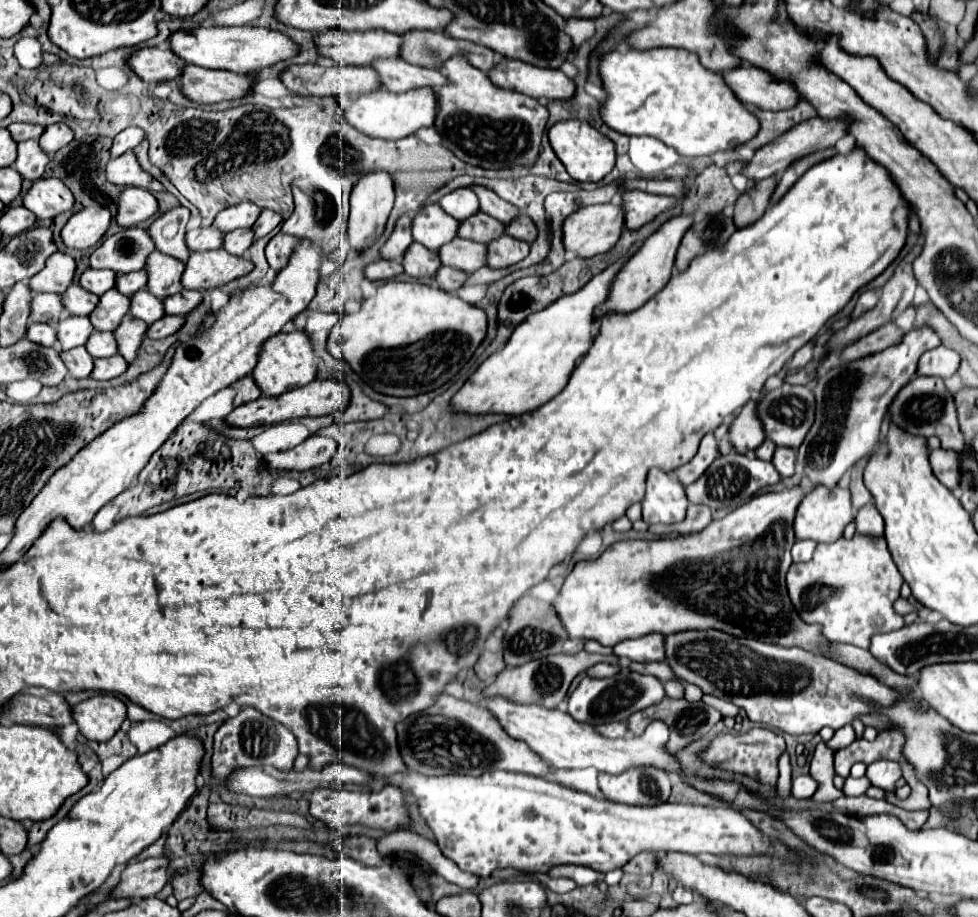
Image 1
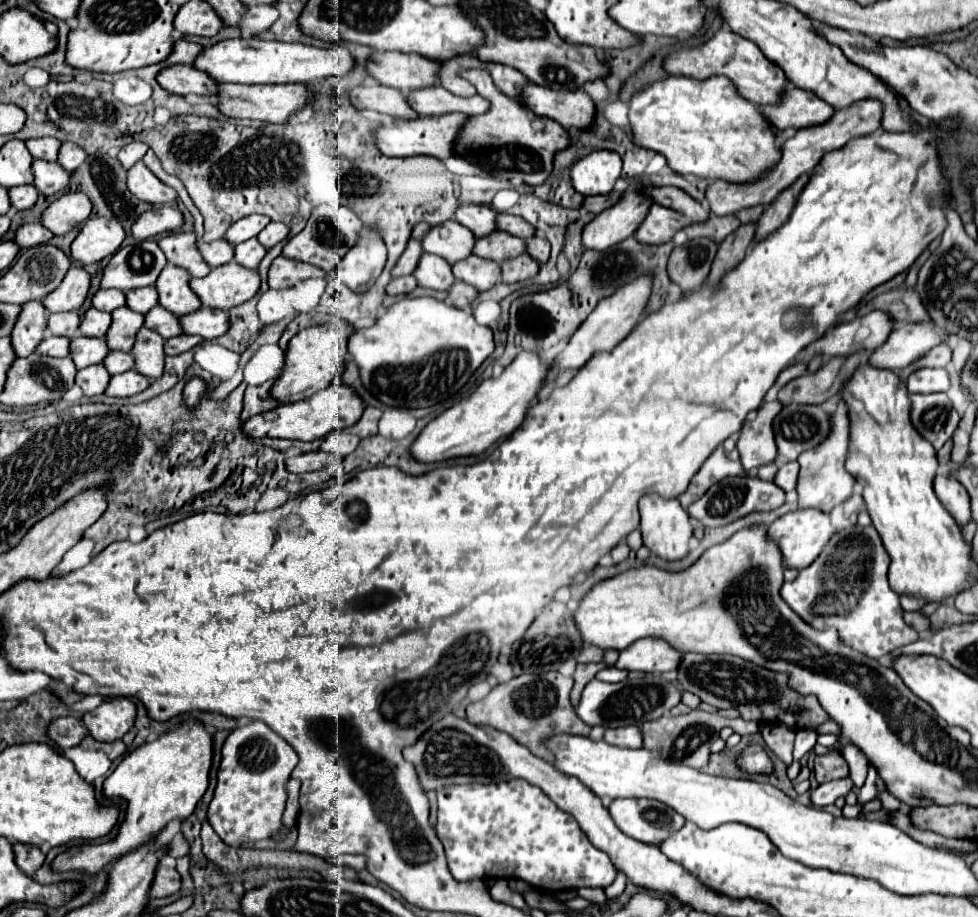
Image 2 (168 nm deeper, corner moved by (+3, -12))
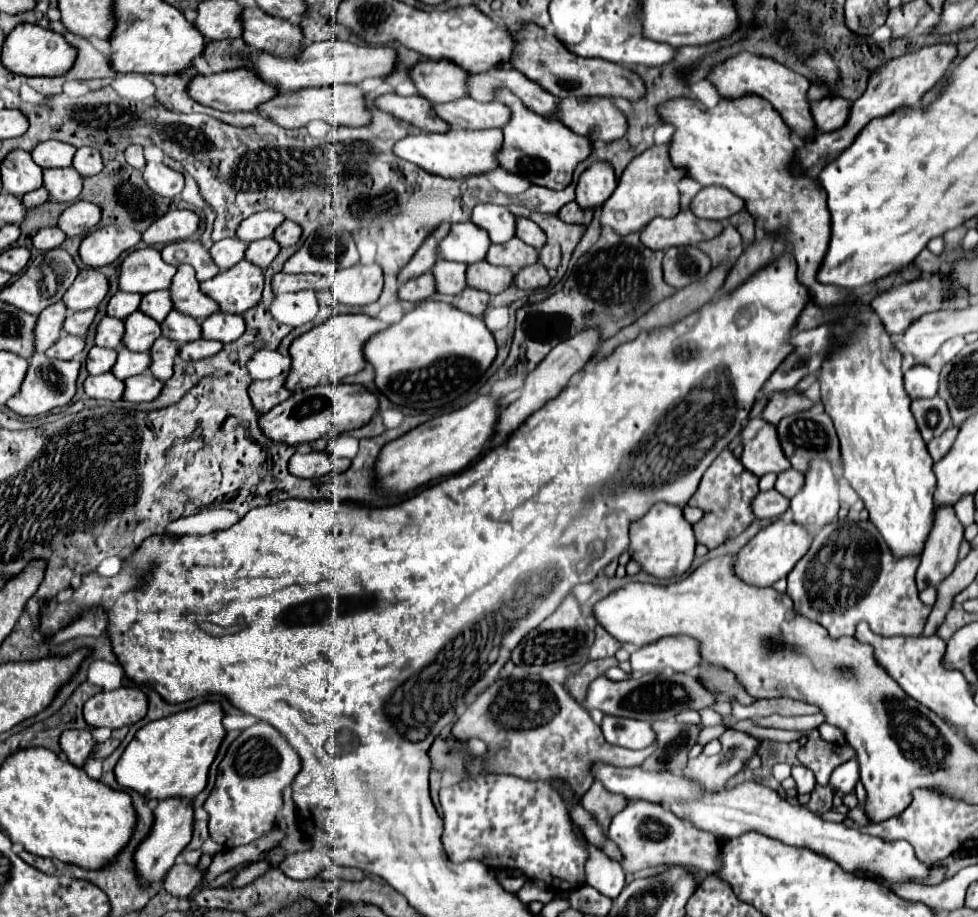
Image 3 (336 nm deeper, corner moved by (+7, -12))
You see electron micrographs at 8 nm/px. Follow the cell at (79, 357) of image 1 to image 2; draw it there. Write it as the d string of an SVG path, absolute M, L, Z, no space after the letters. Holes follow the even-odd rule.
M103 365L85 367L85 369L77 371L77 385L85 391L87 397L105 393L105 389L109 385L109 379L111 379L111 375L107 373L107 369Z

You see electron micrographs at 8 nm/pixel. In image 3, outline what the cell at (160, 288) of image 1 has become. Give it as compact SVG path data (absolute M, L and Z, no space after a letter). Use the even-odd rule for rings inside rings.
M191 265L177 267L169 293L173 295L173 307L185 315L191 315L199 323L219 309L213 299L199 291L199 281L195 281L195 271Z

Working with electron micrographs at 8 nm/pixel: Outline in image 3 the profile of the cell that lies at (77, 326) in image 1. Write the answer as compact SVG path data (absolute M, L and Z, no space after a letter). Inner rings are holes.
M91 347L89 355L87 355L87 371L91 375L101 375L111 371L111 367L115 365L117 359L117 351L109 351L105 347Z

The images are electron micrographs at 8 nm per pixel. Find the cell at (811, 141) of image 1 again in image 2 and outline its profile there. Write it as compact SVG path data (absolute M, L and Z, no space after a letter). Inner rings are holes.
M863 99L863 101L853 103L847 109L835 111L833 119L823 125L799 129L795 137L785 141L781 161L763 179L753 181L753 183L743 183L743 185L733 185L727 181L709 183L709 187L705 191L705 199L709 203L709 209L715 215L735 215L741 209L771 203L781 191L791 187L803 173L811 173L817 167L817 163L823 159L825 153L845 147L847 141L851 141L853 137L861 137L861 135L869 135L869 133L877 131L881 127L881 115L883 115L883 103L879 99Z

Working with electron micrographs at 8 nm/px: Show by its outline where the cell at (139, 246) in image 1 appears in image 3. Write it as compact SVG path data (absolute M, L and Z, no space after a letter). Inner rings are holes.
M135 249L123 259L119 267L119 291L149 293L167 289L175 271L177 267L167 265L157 249Z

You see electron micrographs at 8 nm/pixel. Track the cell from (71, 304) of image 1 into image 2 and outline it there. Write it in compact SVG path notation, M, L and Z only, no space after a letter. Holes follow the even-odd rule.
M89 309L81 321L81 333L87 337L105 337L111 325L111 313Z

